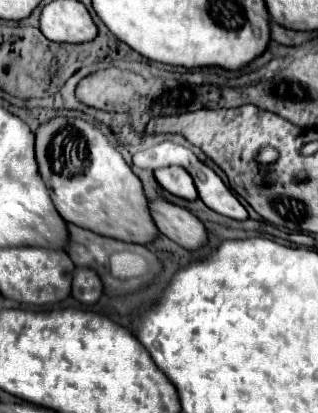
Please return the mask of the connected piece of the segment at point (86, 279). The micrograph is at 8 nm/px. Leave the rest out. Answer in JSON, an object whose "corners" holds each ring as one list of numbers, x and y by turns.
{"corners":[[75,269,75,277,73,277,73,297,83,303,83,305,93,305,99,301,103,293,103,285,101,279,95,271,91,269]]}

